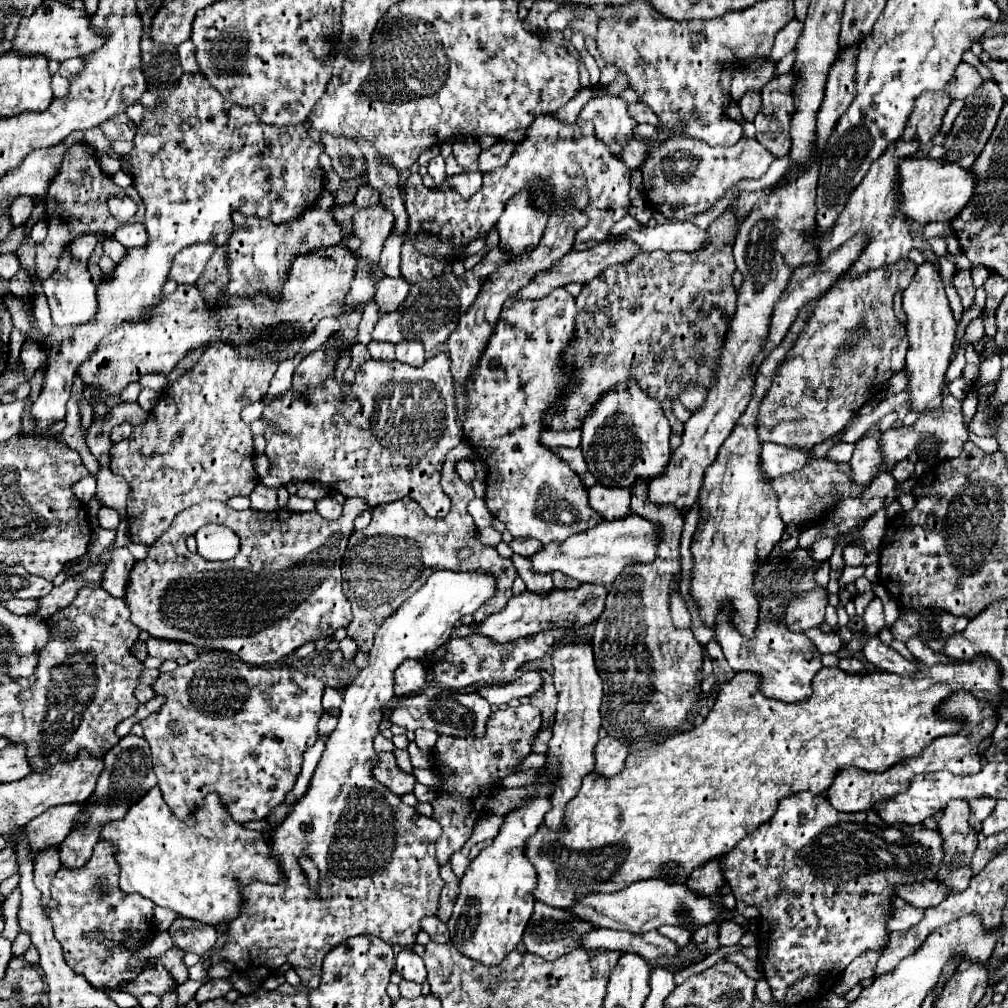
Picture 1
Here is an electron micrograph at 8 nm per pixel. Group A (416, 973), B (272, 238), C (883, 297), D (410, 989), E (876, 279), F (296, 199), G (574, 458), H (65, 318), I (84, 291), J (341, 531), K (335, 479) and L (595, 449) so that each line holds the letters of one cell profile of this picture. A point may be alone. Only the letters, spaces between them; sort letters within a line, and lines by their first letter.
A
B
C E
D
F
G
H I
J
K
L

